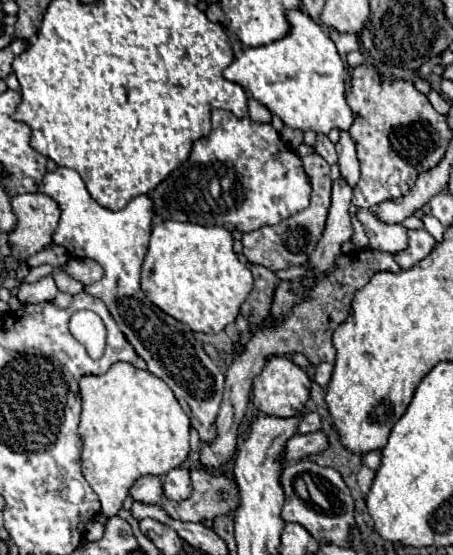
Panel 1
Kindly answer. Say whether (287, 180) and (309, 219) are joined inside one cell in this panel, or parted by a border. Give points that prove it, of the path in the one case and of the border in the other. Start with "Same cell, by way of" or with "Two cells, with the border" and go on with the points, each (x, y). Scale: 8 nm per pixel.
Two cells, with the border (243, 234), (256, 231), (261, 229), (261, 227), (278, 225), (281, 221), (300, 213), (309, 206), (311, 184), (305, 175), (301, 158)

